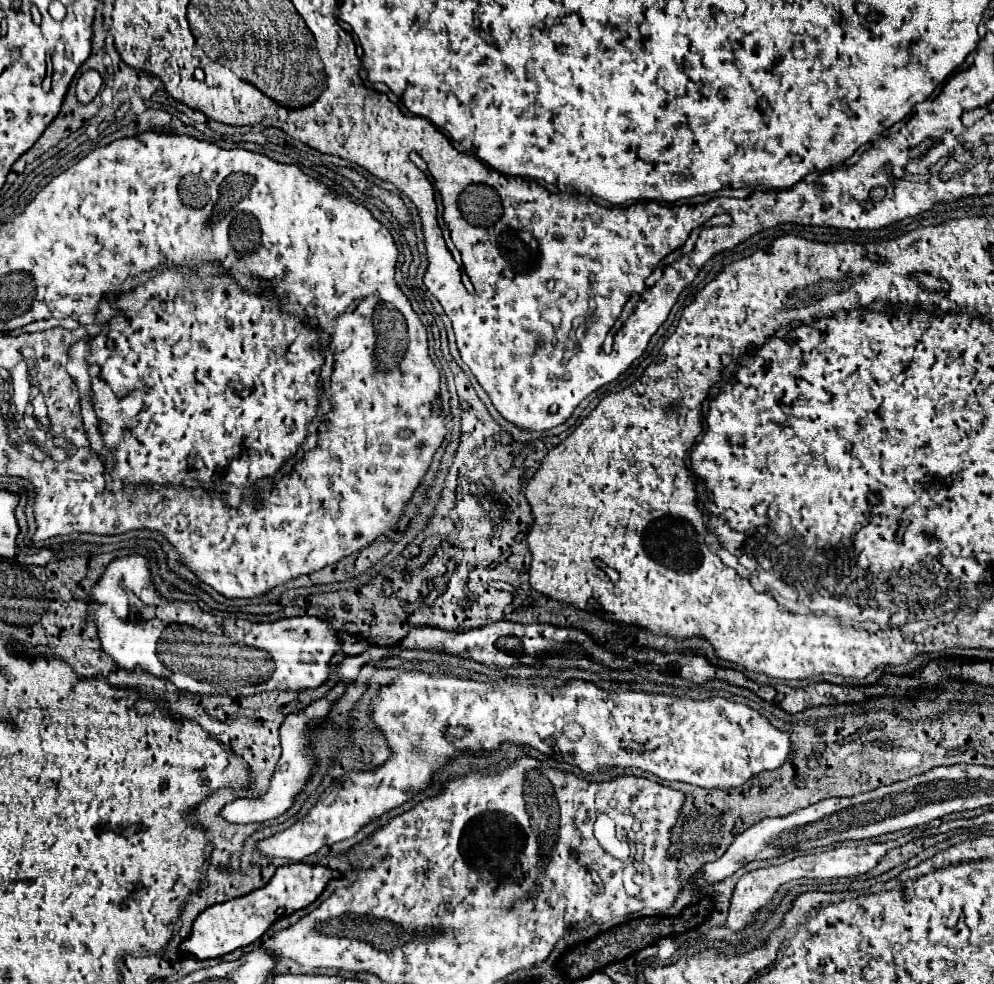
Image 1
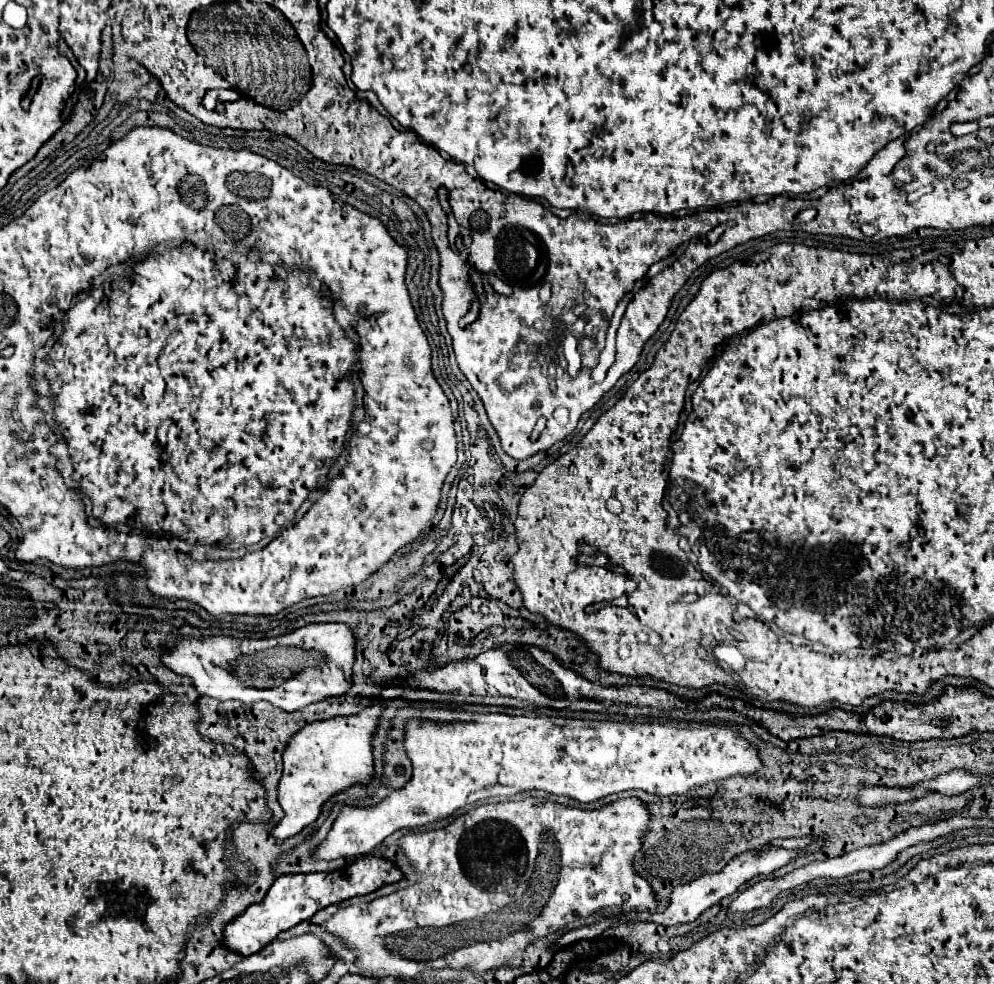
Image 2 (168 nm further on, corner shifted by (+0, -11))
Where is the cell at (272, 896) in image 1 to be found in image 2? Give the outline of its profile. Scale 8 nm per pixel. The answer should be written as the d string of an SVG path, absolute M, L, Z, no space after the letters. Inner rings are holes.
M361 856L361 858L357 858L357 862L349 864L347 868L337 870L337 872L329 872L329 874L319 872L319 874L279 876L261 902L251 904L245 912L235 916L223 928L221 942L227 950L231 950L235 954L251 956L253 952L259 952L263 946L267 946L271 940L275 940L279 932L289 930L289 928L297 926L299 922L315 916L315 912L319 912L321 908L325 908L329 904L339 904L339 902L353 898L353 896L375 892L383 884L391 884L401 878L403 878L403 874L397 870L397 866L393 862L381 860L375 856Z

